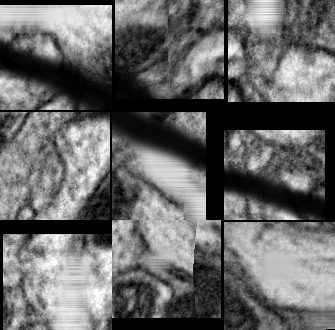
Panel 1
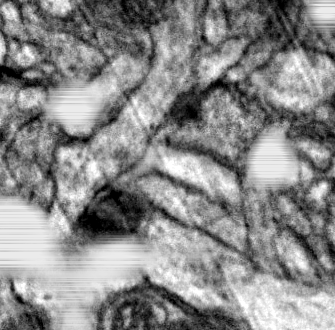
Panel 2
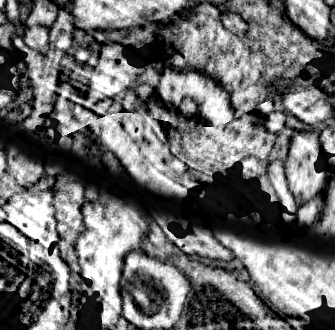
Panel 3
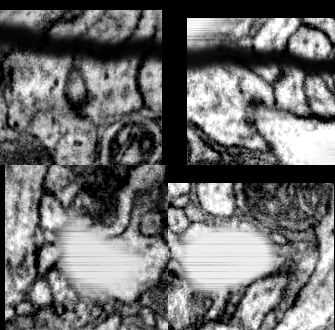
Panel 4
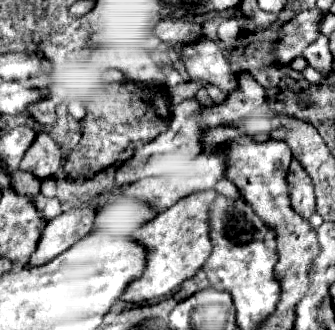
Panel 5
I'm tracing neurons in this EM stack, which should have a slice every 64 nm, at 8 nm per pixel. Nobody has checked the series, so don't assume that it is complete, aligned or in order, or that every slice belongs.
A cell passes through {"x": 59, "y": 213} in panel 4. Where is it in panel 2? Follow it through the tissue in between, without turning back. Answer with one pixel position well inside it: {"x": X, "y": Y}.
{"x": 215, "y": 19}

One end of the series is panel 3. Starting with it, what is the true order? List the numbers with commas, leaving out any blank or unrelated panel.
3, 5, 1, 2, 4

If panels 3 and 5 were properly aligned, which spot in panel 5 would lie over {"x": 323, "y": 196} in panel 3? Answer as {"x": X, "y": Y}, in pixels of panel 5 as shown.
{"x": 19, "y": 170}

